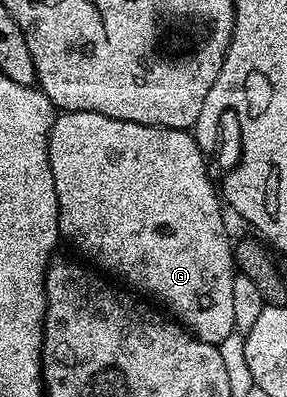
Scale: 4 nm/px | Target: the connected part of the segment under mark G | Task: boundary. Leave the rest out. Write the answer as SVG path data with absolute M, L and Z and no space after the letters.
M70 110L56 115L56 122L52 125L52 131L48 137L48 155L50 156L50 172L54 176L54 188L58 196L60 232L63 241L65 243L73 242L90 261L105 266L109 270L109 272L107 271L109 275L117 274L121 278L121 280L119 279L121 283L129 282L130 285L137 286L141 290L141 292L139 291L141 295L149 294L149 296L144 296L151 299L153 303L161 302L161 304L156 304L163 307L184 329L191 330L196 337L204 342L224 344L224 341L236 330L234 280L238 271L234 265L234 242L233 239L228 239L228 230L224 227L225 211L222 209L222 198L218 193L217 183L215 186L211 176L208 175L208 166L204 163L205 151L201 150L195 137L187 130L171 130L165 126L134 124L126 120L114 120L110 116L102 116L98 112Z

